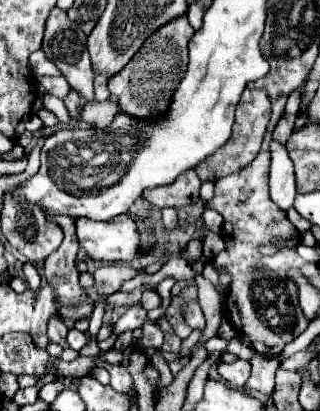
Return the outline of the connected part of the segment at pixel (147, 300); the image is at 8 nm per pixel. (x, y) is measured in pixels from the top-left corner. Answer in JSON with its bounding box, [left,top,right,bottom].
[143,289,161,311]

